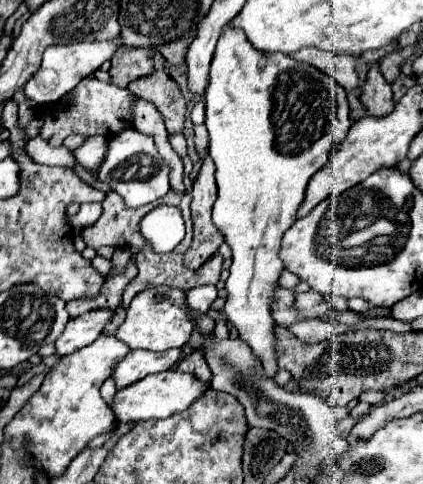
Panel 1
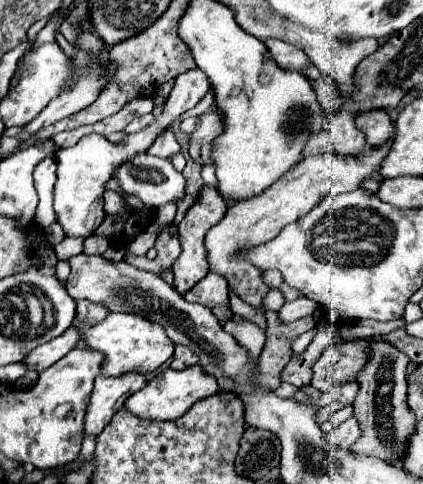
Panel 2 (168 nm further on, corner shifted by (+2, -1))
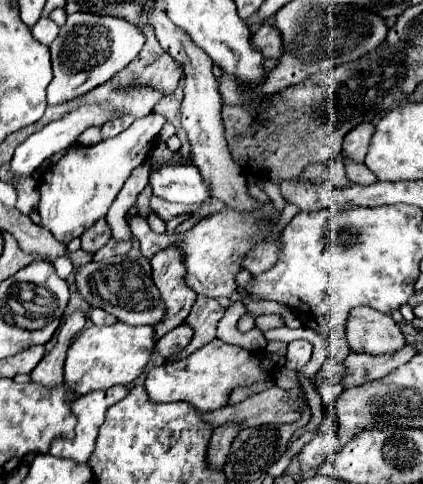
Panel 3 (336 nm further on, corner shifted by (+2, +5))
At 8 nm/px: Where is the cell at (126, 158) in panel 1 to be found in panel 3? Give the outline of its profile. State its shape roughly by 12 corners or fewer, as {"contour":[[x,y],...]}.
{"contour":[[192,164],[150,174],[154,196],[202,204],[212,188]]}

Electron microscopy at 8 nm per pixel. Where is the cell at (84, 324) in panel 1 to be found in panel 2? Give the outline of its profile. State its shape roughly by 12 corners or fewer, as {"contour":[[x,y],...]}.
{"contour":[[78,328],[32,350],[24,362],[42,372],[76,348]]}

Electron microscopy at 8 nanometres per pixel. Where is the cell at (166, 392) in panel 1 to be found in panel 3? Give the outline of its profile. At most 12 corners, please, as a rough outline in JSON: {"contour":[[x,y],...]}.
{"contour":[[208,342],[146,378],[156,402],[224,408],[234,388],[276,382],[260,352]]}

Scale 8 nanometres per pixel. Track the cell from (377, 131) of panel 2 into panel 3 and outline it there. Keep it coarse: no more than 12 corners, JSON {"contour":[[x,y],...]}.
{"contour":[[360,124],[344,136],[342,158],[364,162],[374,124]]}

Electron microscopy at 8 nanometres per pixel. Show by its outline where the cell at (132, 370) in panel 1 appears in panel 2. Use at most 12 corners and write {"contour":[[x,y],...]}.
{"contour":[[146,374],[98,376],[86,434],[100,434],[124,400],[146,386]]}

